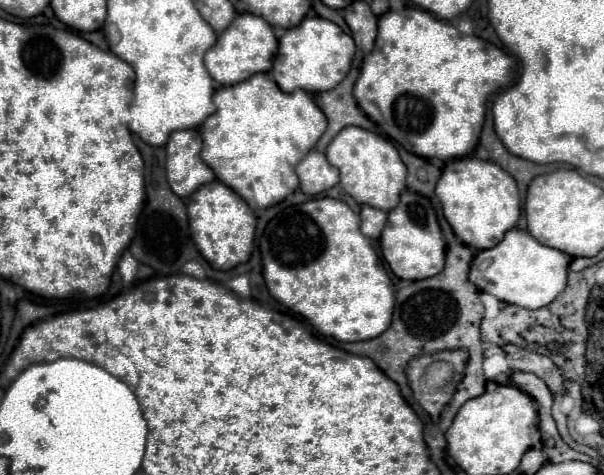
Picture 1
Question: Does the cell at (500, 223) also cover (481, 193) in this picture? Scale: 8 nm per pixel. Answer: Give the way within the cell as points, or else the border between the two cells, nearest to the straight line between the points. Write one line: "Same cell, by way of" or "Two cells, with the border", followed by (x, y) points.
Same cell, by way of (497, 206)

